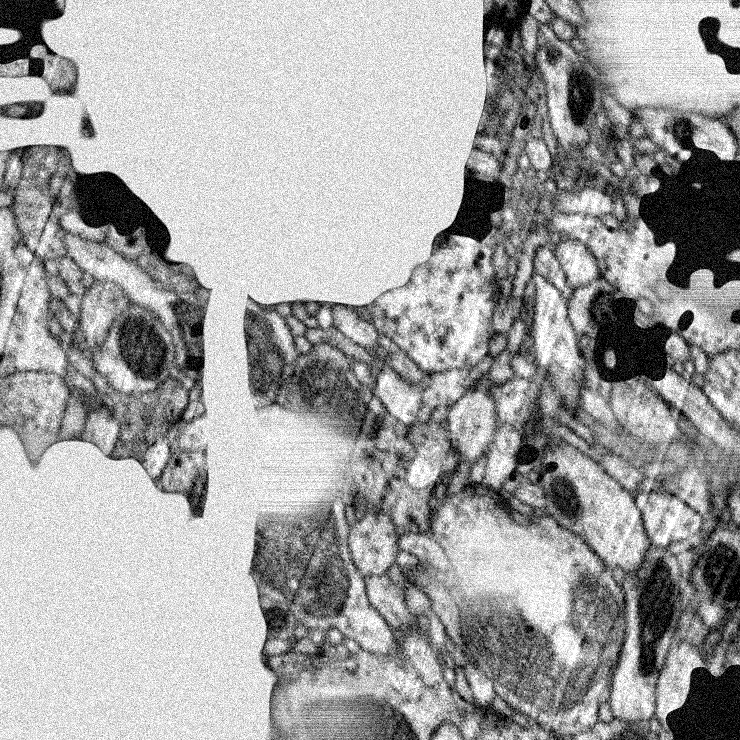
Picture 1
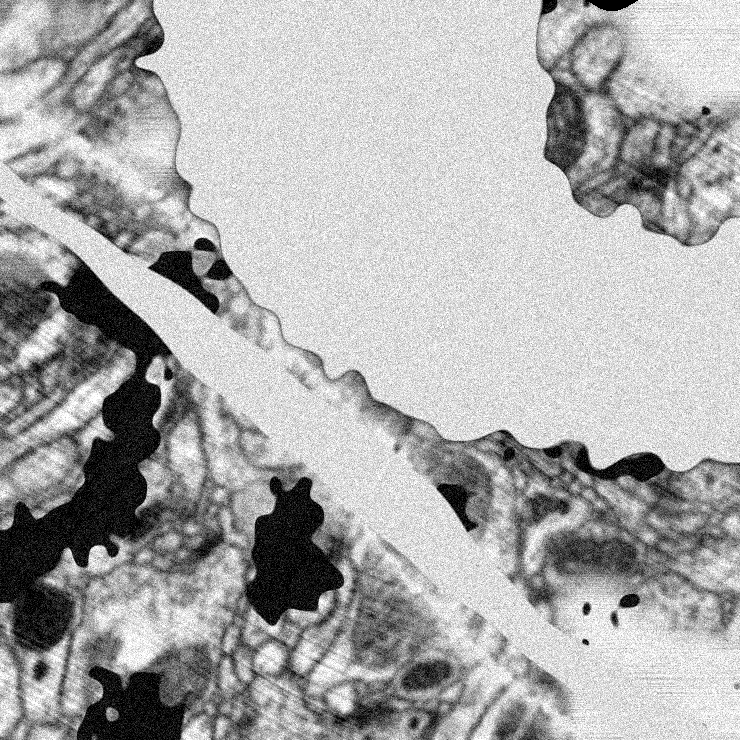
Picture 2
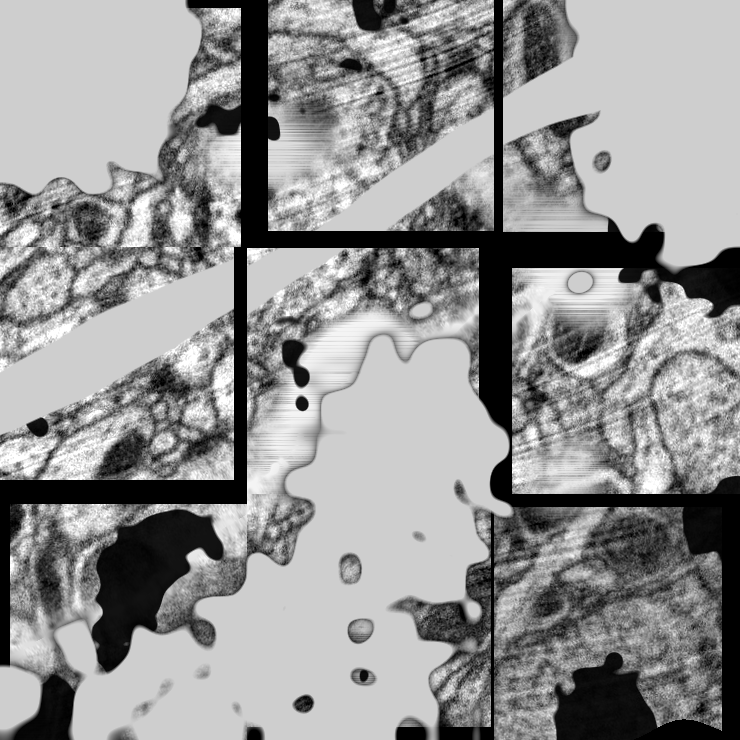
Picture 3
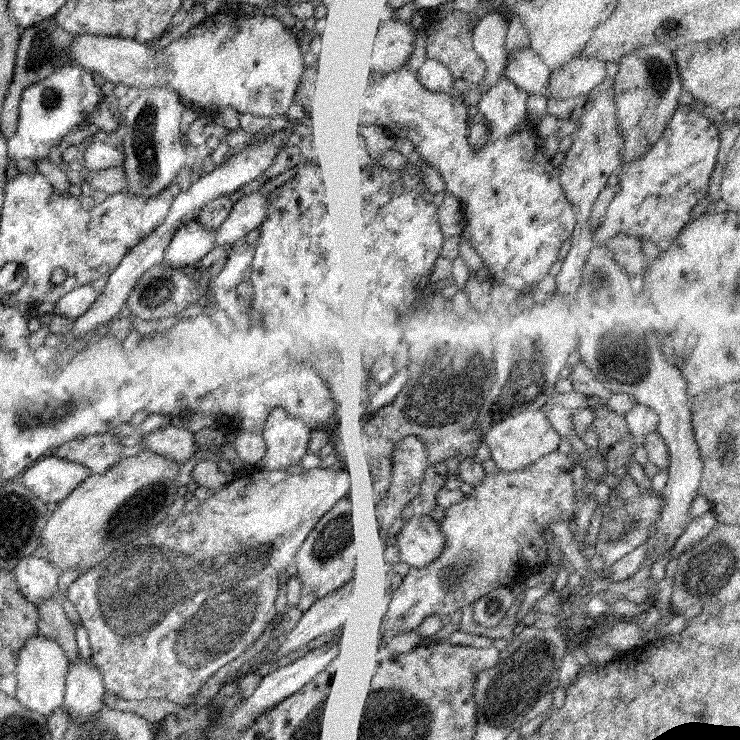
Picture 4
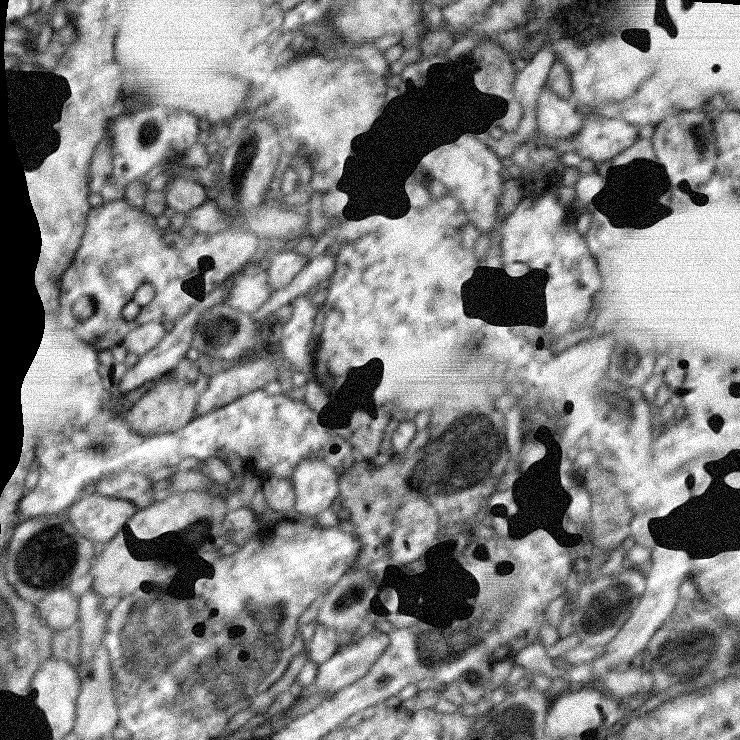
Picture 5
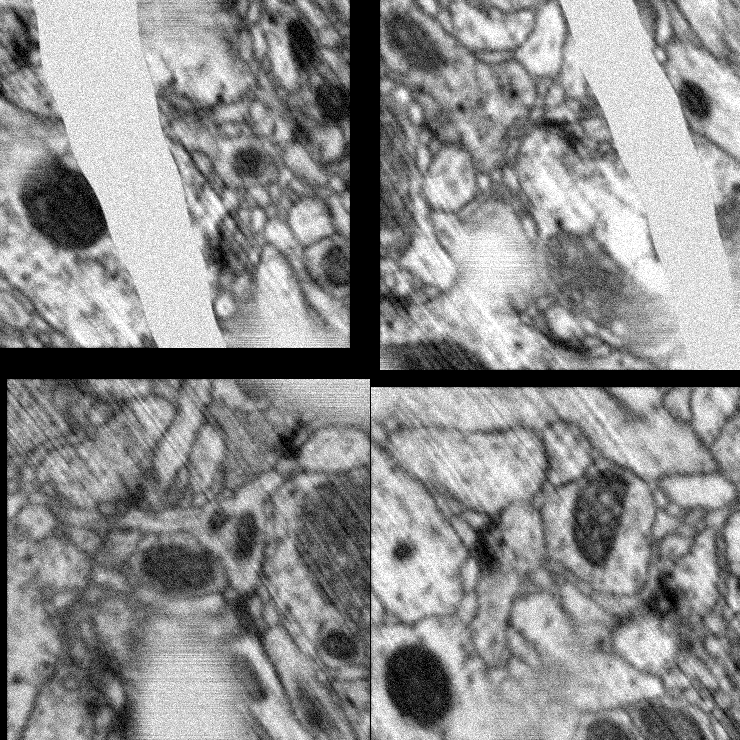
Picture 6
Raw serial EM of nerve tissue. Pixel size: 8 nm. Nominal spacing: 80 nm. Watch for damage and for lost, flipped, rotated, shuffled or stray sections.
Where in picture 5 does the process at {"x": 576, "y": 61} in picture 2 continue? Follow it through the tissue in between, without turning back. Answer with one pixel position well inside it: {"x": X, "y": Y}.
{"x": 685, "y": 143}

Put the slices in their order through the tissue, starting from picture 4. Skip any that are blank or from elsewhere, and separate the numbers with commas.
4, 5, 3, 1, 6, 2

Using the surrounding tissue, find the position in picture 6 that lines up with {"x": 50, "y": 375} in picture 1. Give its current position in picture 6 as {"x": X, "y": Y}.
{"x": 153, "y": 404}

